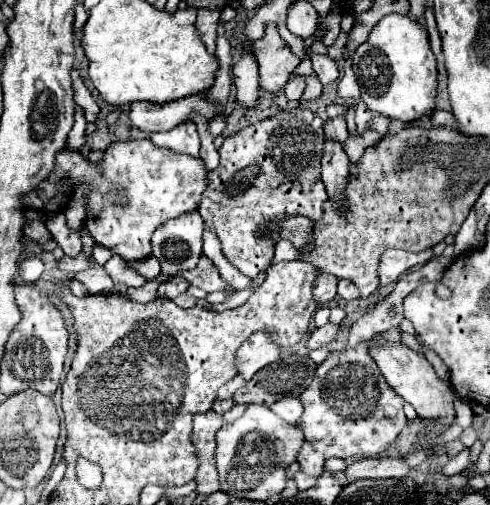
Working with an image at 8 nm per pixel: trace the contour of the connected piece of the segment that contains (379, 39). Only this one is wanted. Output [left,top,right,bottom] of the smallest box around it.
[353,16,437,124]

